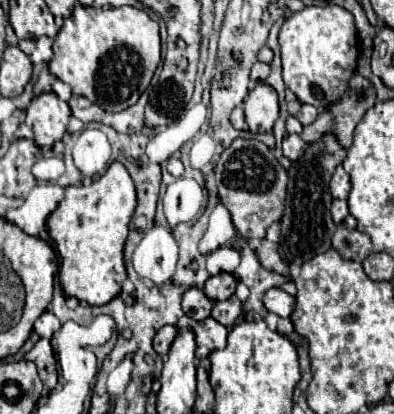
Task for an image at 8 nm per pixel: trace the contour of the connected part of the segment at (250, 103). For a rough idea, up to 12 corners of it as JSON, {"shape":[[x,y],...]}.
{"shape":[[260,83],[244,99],[248,129],[270,131],[278,95]]}

